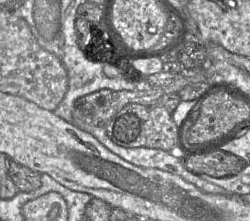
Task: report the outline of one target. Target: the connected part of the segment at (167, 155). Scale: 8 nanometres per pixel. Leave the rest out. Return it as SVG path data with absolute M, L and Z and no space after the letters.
M105 125L88 126L83 129L94 136L103 146L122 159L140 167L157 168L180 176L194 184L200 190L212 194L231 194L224 188L193 174L184 166L184 160L174 152L158 148L136 147L127 148L115 144L107 135Z

